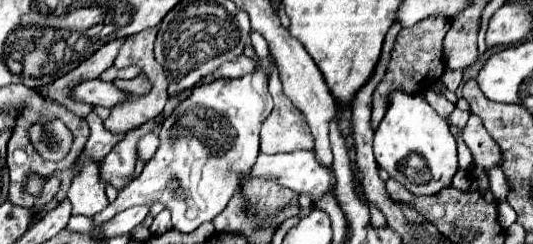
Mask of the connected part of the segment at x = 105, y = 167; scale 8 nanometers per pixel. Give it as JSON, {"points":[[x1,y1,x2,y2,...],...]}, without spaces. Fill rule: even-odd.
{"points":[[161,117,149,119,147,123,125,131,123,139,99,163,99,175,107,185,111,185,119,191,119,189,123,189,131,183,133,171,135,171,135,165,137,165,137,143,145,133,151,133,155,129,159,119]]}

